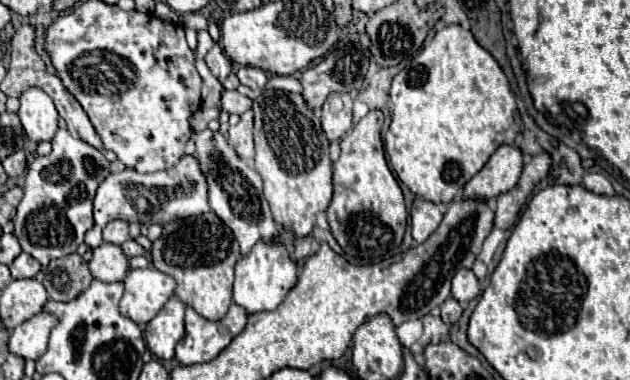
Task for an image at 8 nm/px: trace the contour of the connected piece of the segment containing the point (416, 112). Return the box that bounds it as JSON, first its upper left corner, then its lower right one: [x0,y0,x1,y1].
[384,24,522,204]

